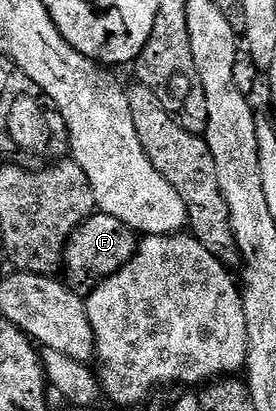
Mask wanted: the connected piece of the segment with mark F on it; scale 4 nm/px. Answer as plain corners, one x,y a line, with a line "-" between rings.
96,212
67,240
67,250
63,252
61,266
67,288
80,295
91,293
102,281
121,271
121,267
125,267
135,258
139,243
140,238
135,230
121,223
121,219
113,219
113,215

